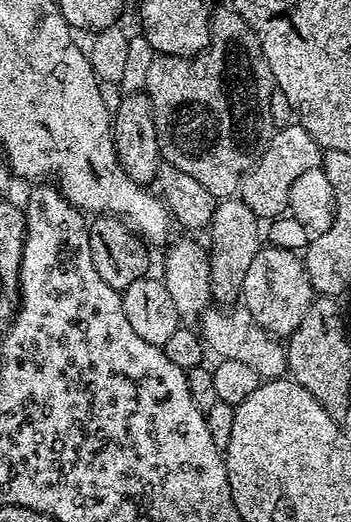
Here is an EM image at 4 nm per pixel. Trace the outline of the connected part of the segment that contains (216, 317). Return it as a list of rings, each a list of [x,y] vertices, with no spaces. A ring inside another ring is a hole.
[[[211,306],[203,313],[197,324],[201,339],[208,349],[216,352],[219,360],[236,360],[245,362],[245,366],[253,366],[260,378],[279,378],[287,372],[287,349],[275,336],[261,328],[253,316],[243,306]]]

